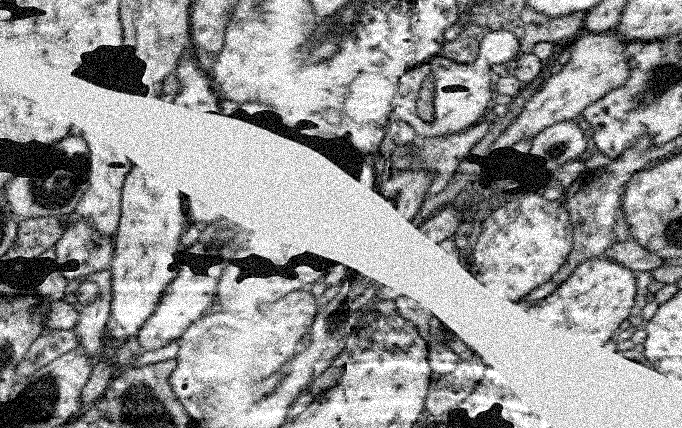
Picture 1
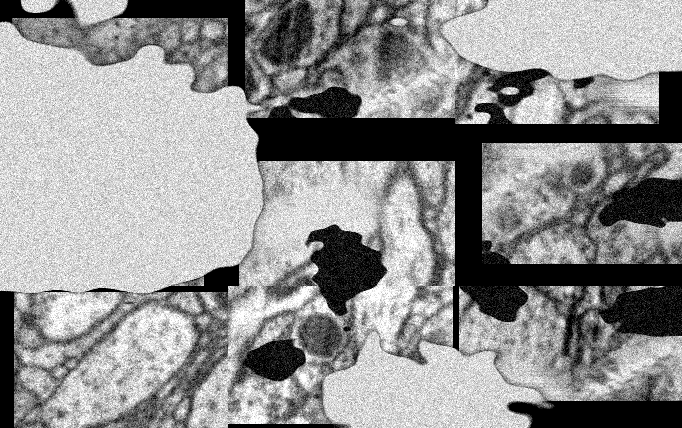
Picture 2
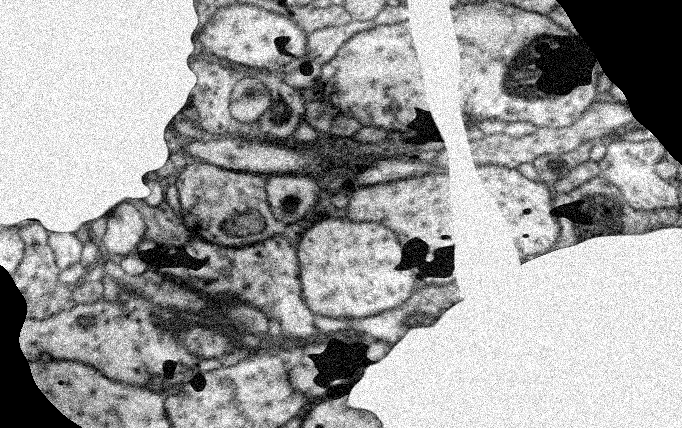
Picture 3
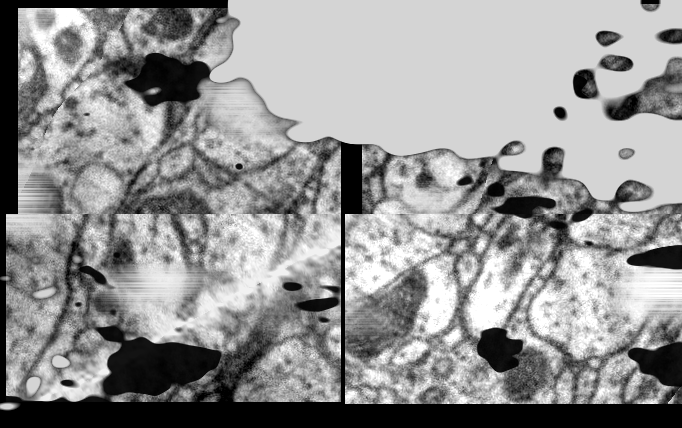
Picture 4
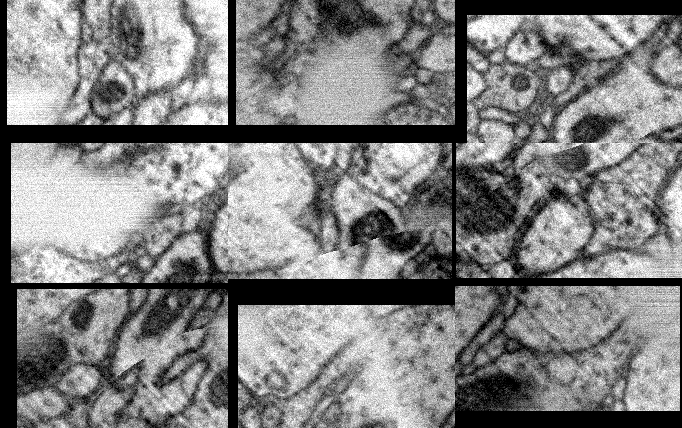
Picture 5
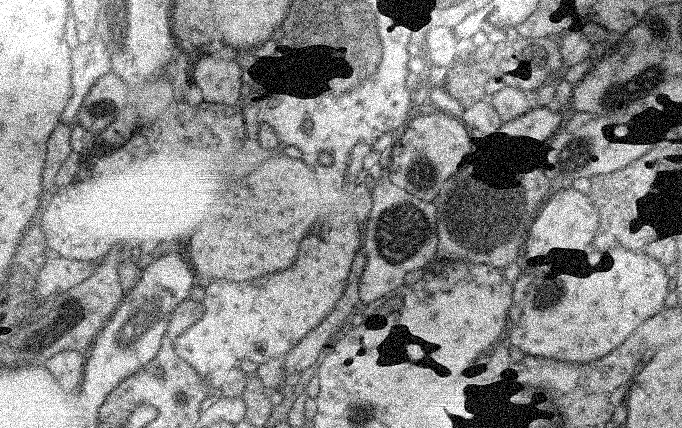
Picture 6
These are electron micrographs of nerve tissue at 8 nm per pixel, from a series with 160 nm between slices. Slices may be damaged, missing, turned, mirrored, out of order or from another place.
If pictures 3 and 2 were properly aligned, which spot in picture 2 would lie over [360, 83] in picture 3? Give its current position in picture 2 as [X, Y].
[212, 61]

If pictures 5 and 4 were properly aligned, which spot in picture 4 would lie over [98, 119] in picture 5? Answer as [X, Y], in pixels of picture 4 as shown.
[87, 331]

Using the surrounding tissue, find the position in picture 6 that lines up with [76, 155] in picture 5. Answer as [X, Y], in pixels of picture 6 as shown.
[65, 157]

